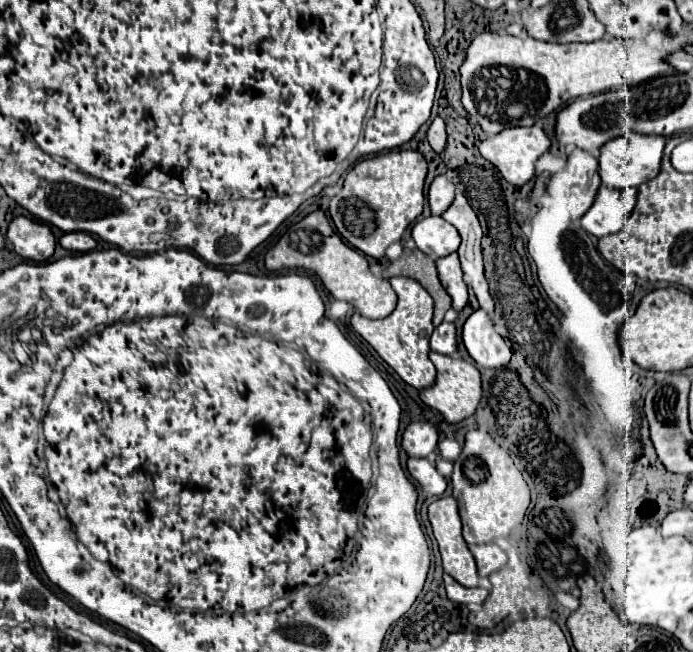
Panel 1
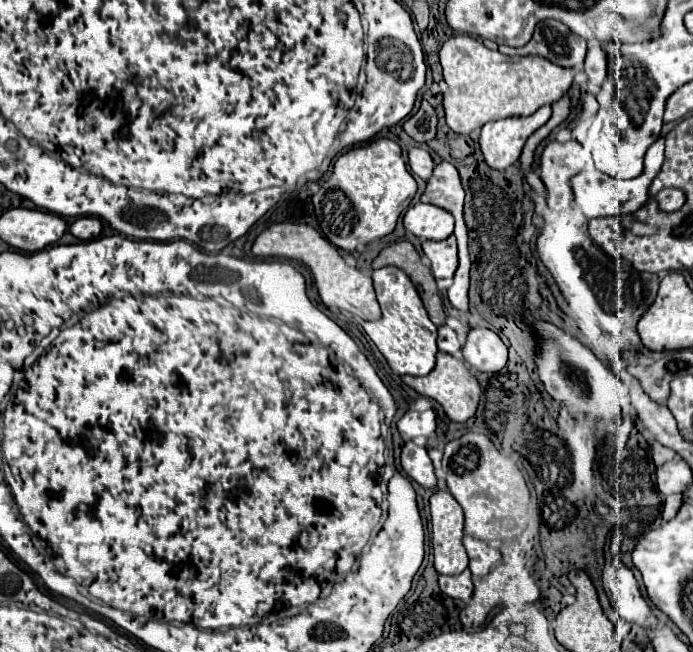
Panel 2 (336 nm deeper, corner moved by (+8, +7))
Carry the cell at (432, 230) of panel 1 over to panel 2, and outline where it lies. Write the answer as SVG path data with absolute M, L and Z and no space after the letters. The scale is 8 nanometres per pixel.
M416 203L410 207L404 215L404 225L410 233L414 233L420 239L432 239L432 241L442 241L448 235L452 235L454 229L454 217L434 205L426 203Z

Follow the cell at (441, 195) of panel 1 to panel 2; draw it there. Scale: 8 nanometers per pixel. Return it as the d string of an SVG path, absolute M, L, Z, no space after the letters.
M410 147L408 149L408 165L410 165L412 173L424 181L430 179L430 173L434 169L434 161L432 161L430 153L422 147Z

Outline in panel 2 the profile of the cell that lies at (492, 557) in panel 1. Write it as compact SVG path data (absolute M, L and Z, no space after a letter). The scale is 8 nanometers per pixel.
M468 535L464 537L464 547L470 557L468 569L472 571L474 577L484 577L502 557L498 549L492 549L488 543L474 539L474 537L468 537Z

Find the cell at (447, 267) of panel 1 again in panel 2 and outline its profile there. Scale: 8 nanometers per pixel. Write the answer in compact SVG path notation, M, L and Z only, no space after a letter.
M450 235L442 241L422 241L422 251L432 263L432 275L436 279L452 279L458 267L456 237Z

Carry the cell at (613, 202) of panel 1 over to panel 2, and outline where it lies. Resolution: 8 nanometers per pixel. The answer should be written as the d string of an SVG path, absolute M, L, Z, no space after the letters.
M662 137L648 149L648 153L652 153L652 171L644 171L642 177L630 179L630 181L614 179L614 177L610 177L610 175L606 175L602 171L582 171L582 173L572 177L574 199L582 207L584 215L588 219L608 217L608 215L628 215L628 213L634 213L638 207L642 207L644 201L648 201L646 187L650 187L650 181L654 179L654 173L658 173L658 169L662 167L662 159L664 159Z

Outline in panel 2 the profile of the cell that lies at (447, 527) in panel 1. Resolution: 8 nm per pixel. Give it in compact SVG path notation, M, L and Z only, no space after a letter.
M436 491L430 497L432 549L434 565L442 575L458 575L468 567L468 555L462 545L464 513L448 491Z

